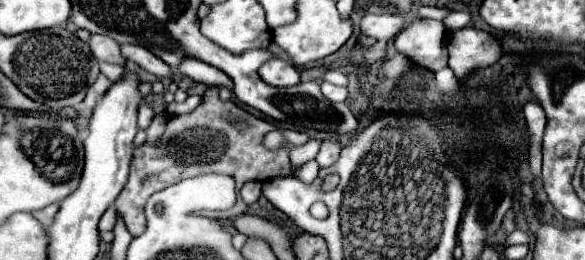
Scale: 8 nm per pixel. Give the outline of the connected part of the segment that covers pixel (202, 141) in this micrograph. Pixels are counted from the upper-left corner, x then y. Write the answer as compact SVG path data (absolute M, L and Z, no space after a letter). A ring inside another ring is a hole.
M211 88L205 92L205 102L197 106L191 114L169 118L167 130L157 148L143 144L135 150L129 180L115 202L131 236L139 236L147 228L145 204L149 196L171 184L177 184L179 180L219 172L231 176L237 182L237 188L241 188L247 180L263 182L265 178L291 174L291 162L287 152L267 152L263 148L263 136L271 130L271 124L251 114L245 114L247 112L237 108L233 102L221 102L219 90ZM231 114L237 114L241 120L245 120L245 124L249 124L249 130L243 132L231 126Z

